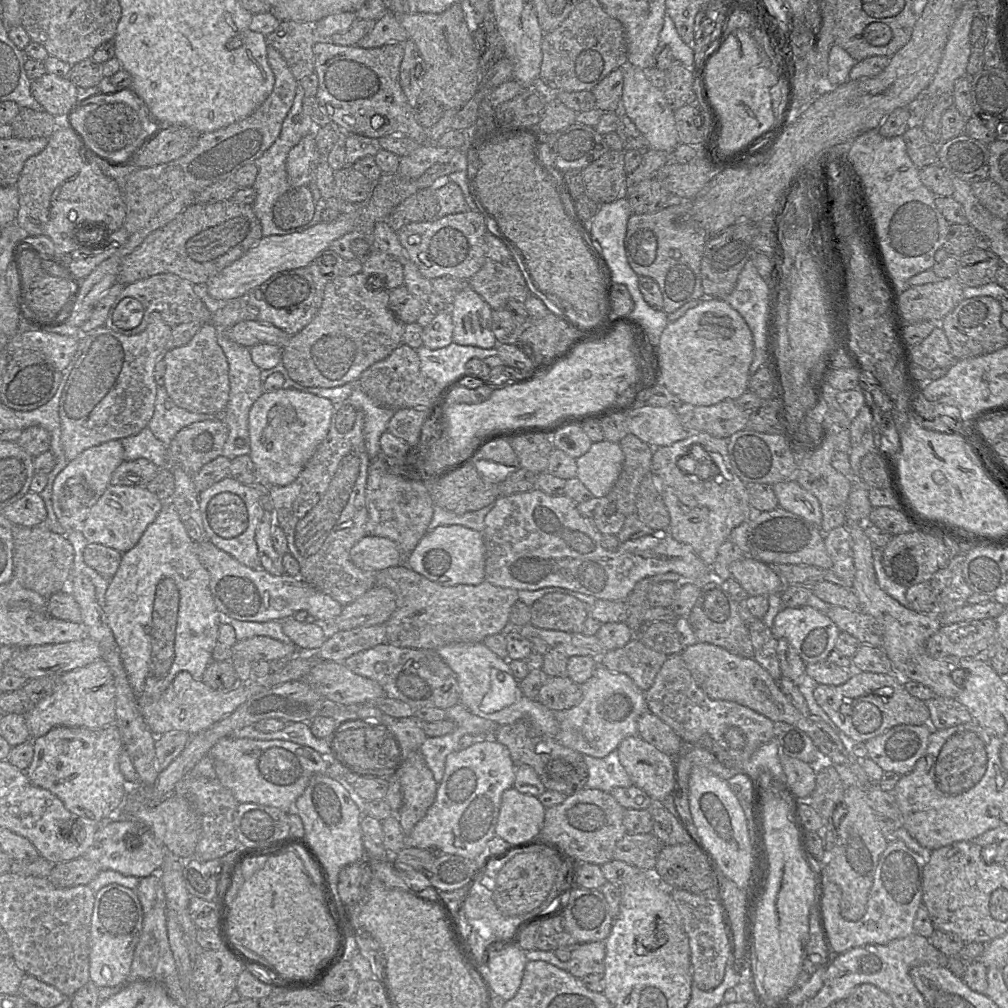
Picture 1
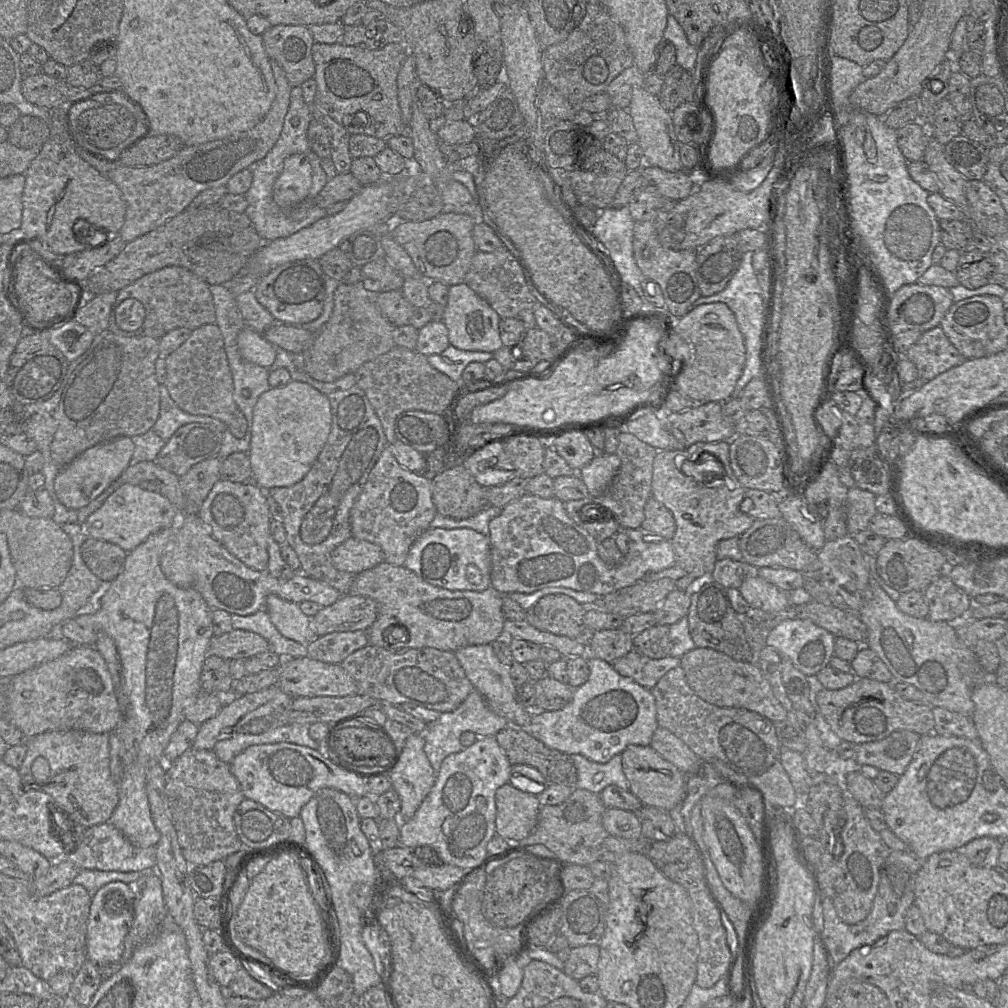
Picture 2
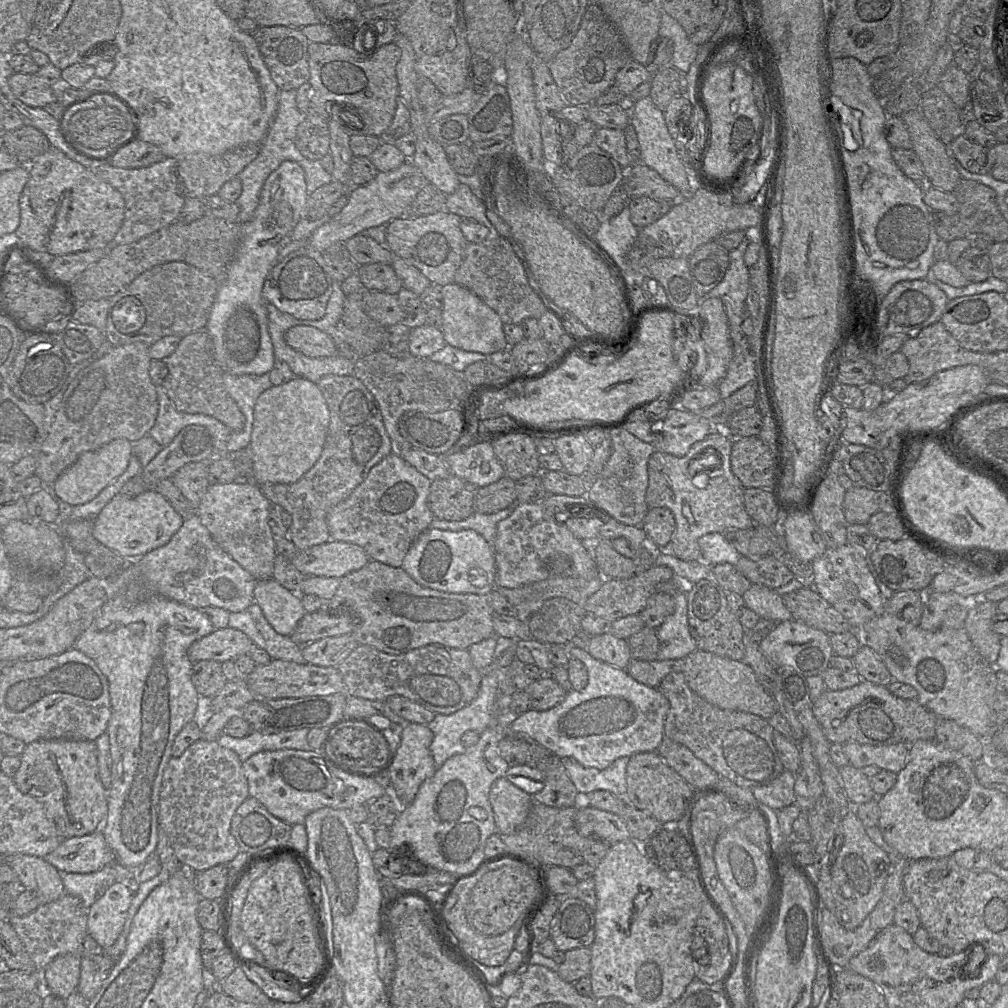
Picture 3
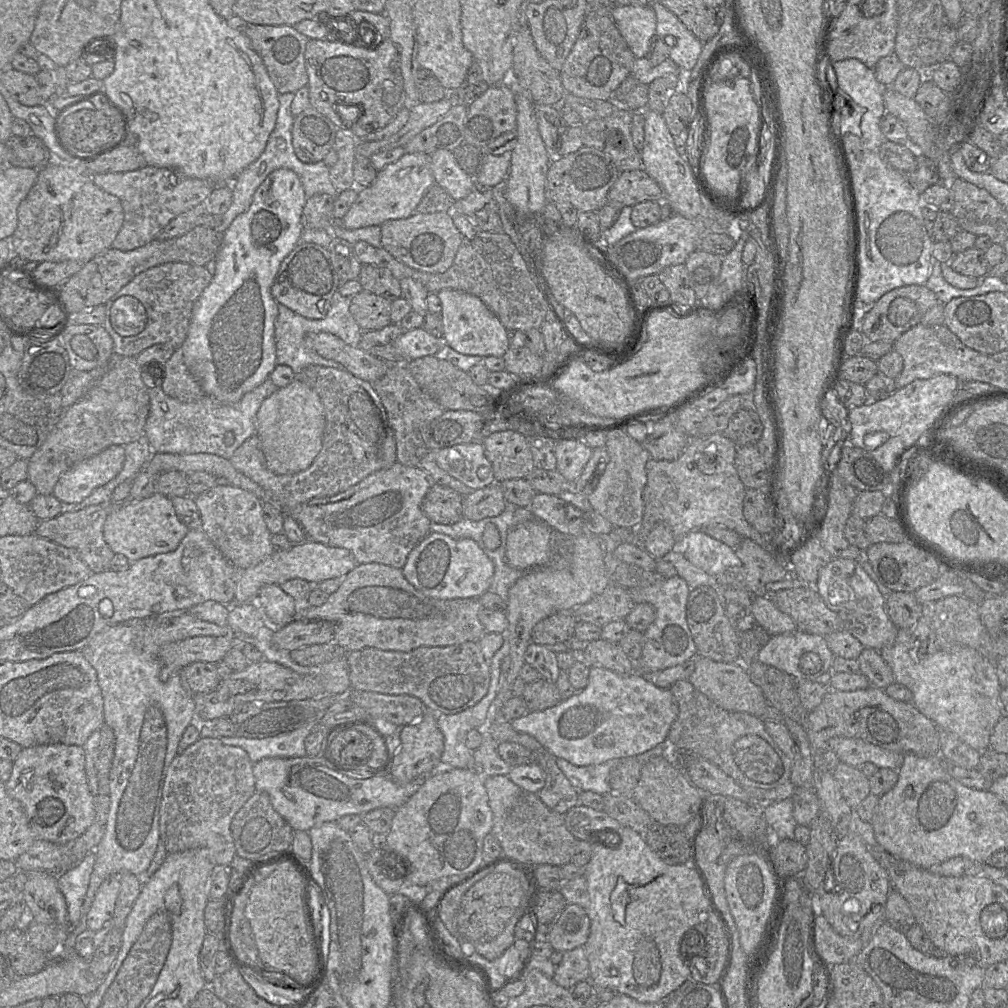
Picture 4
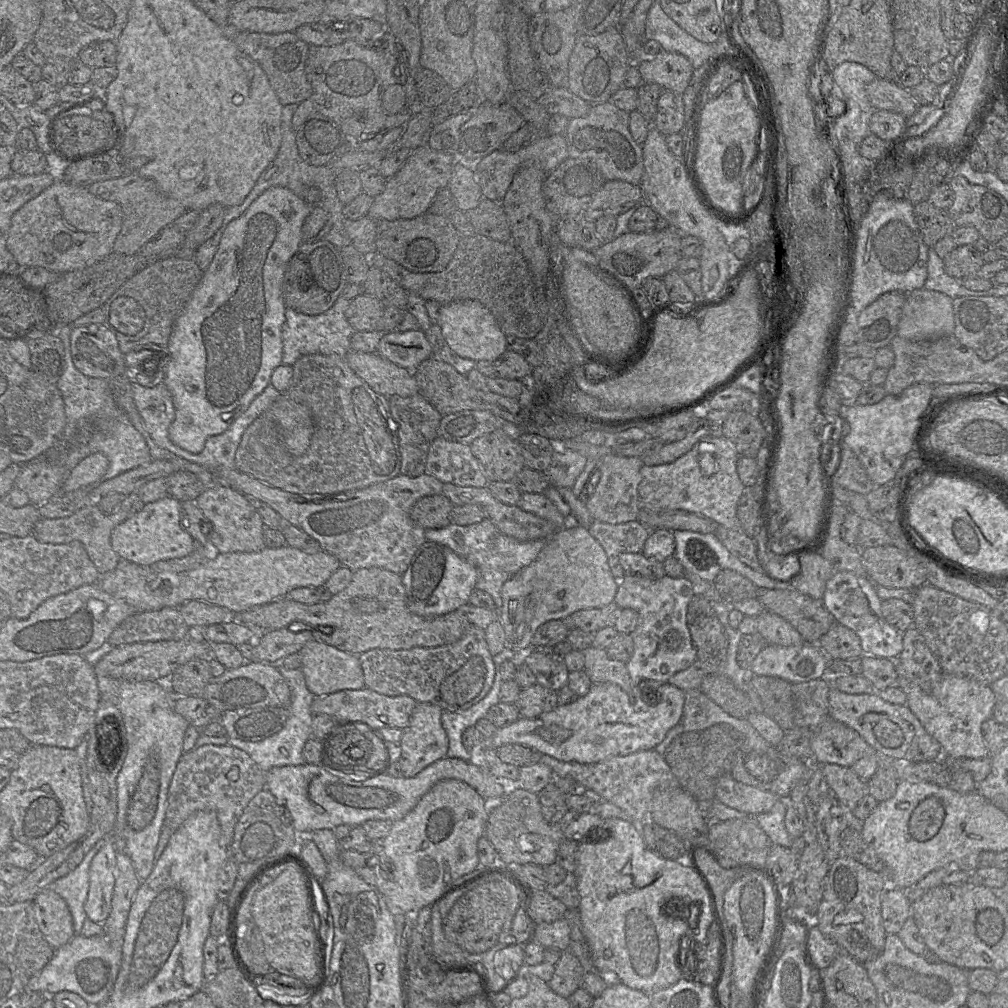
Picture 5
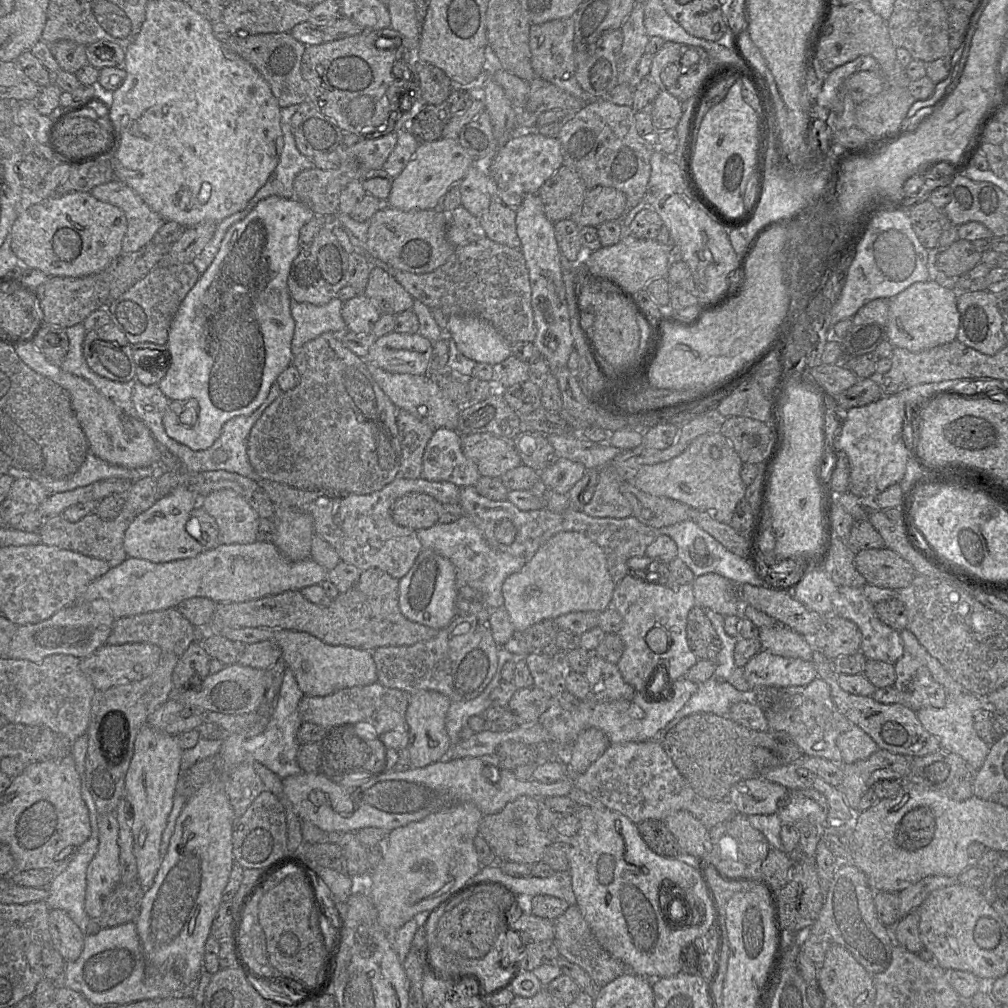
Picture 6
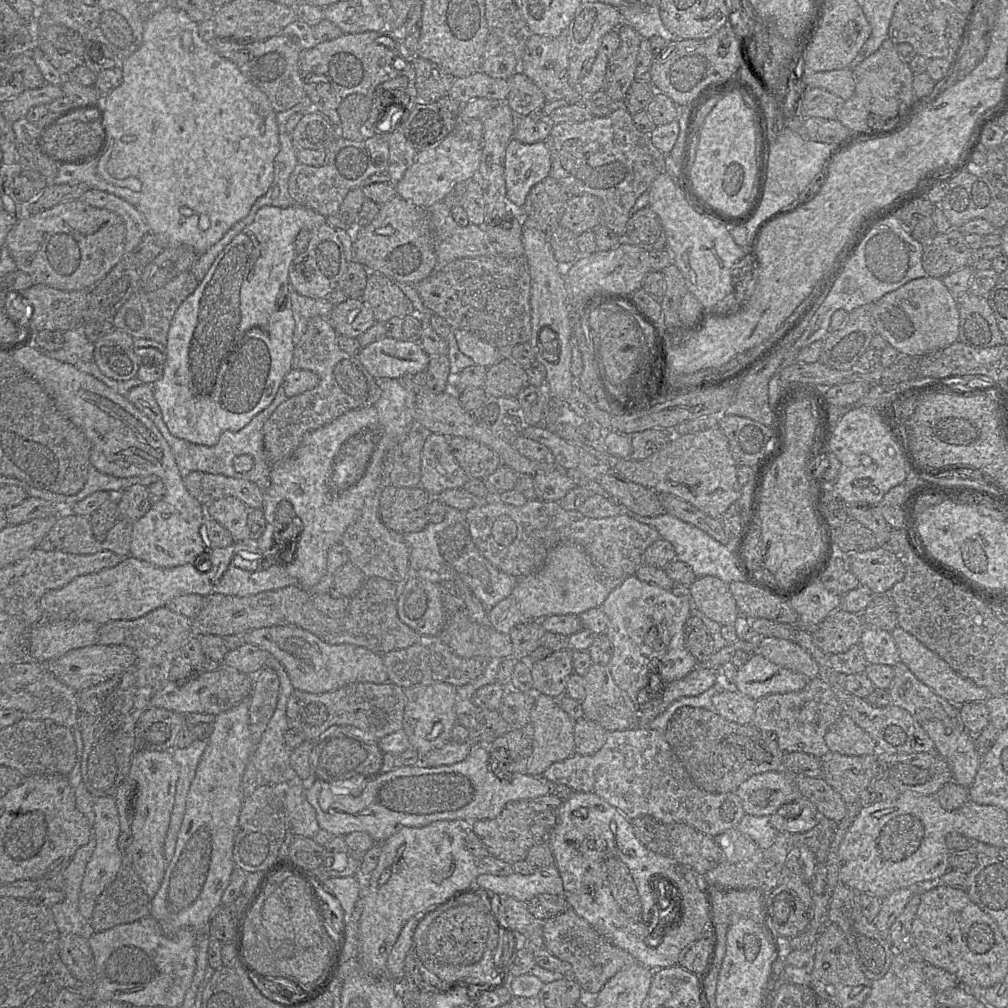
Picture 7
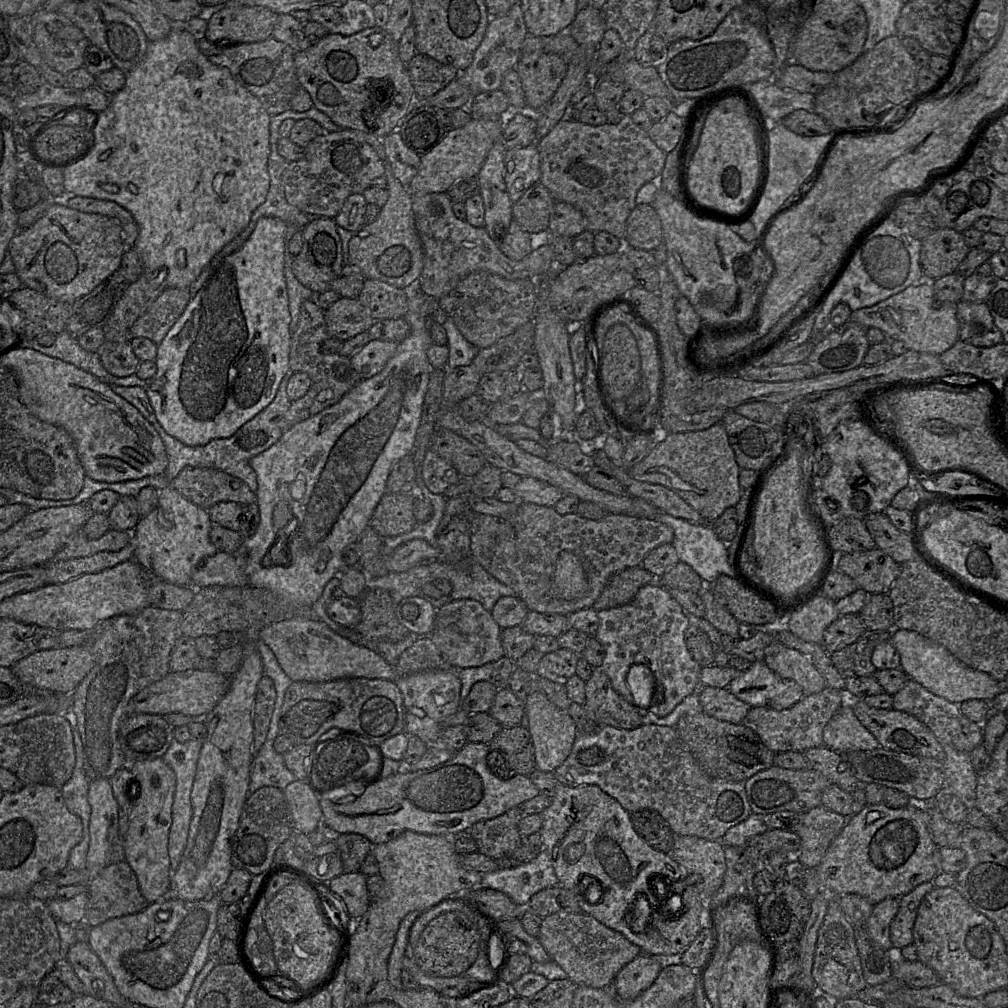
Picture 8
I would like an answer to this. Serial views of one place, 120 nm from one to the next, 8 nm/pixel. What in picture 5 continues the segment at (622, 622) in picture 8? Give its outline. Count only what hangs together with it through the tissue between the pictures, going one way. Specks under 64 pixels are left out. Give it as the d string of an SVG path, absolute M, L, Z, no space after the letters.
M625 574L618 582L615 603L621 608L637 611L638 624L631 633L634 651L626 663L633 686L648 679L668 683L675 673L689 667L697 658L686 623L687 607L694 596L694 586L686 577L649 579Z

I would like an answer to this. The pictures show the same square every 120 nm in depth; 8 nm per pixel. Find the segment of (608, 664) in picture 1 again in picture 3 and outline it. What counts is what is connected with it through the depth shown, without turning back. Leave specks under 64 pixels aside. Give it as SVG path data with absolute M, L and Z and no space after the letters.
M631 659L627 673L639 683L657 688L660 682L672 672L682 672L684 659L644 661Z

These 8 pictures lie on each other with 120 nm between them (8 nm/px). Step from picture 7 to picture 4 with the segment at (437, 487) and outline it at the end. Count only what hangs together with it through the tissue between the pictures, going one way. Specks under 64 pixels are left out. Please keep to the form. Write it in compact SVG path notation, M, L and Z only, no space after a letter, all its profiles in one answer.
M481 441L457 444L428 451L435 463L471 491L495 483L492 465L487 459Z

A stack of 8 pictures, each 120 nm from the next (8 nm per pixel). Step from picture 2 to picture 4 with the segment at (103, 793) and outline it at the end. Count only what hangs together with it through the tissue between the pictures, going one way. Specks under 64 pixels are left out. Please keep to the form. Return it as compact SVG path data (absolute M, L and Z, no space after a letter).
M43 744L23 748L13 762L13 772L5 787L8 795L23 806L35 839L66 844L81 836L95 819L83 746Z

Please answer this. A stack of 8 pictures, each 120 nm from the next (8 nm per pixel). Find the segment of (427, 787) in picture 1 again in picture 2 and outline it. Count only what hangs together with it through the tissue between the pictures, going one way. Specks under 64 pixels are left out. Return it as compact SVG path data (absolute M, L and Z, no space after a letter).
M414 733L408 737L398 756L397 764L389 775L392 789L397 792L400 798L401 806L398 819L401 822L406 822L413 817L436 781L437 773L431 767L424 752L424 744L423 734Z

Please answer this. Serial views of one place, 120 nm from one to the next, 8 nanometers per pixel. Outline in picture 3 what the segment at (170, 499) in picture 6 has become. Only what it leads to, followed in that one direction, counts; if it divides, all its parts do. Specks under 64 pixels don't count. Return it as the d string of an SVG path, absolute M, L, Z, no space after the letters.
M155 489L138 495L118 493L93 520L93 535L102 545L126 560L137 560L148 552L167 544L181 528L185 518Z

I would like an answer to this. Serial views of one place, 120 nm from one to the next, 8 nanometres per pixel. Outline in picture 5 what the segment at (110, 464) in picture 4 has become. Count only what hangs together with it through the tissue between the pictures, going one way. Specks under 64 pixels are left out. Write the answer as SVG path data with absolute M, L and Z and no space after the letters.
M92 453L81 460L70 472L62 485L61 493L70 493L100 480L109 466L107 457L102 453Z

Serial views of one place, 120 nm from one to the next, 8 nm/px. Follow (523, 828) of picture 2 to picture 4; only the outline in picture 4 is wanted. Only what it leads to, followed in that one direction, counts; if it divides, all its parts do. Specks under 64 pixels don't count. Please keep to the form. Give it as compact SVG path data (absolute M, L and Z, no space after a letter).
M494 775L486 778L485 788L489 806L495 818L504 815L523 792L518 785L505 775Z

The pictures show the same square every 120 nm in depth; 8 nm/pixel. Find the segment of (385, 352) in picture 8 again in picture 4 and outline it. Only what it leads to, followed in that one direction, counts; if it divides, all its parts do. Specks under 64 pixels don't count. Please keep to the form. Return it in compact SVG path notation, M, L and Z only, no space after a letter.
M423 328L403 333L395 340L396 353L404 362L425 356L434 356L444 345L443 338L437 338Z

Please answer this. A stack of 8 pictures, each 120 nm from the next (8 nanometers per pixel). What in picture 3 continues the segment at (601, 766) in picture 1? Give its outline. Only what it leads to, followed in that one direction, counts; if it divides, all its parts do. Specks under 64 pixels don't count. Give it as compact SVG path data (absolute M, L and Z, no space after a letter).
M572 757L561 758L571 781L582 796L596 790L626 797L626 768L630 757L620 757L605 769L585 767Z

